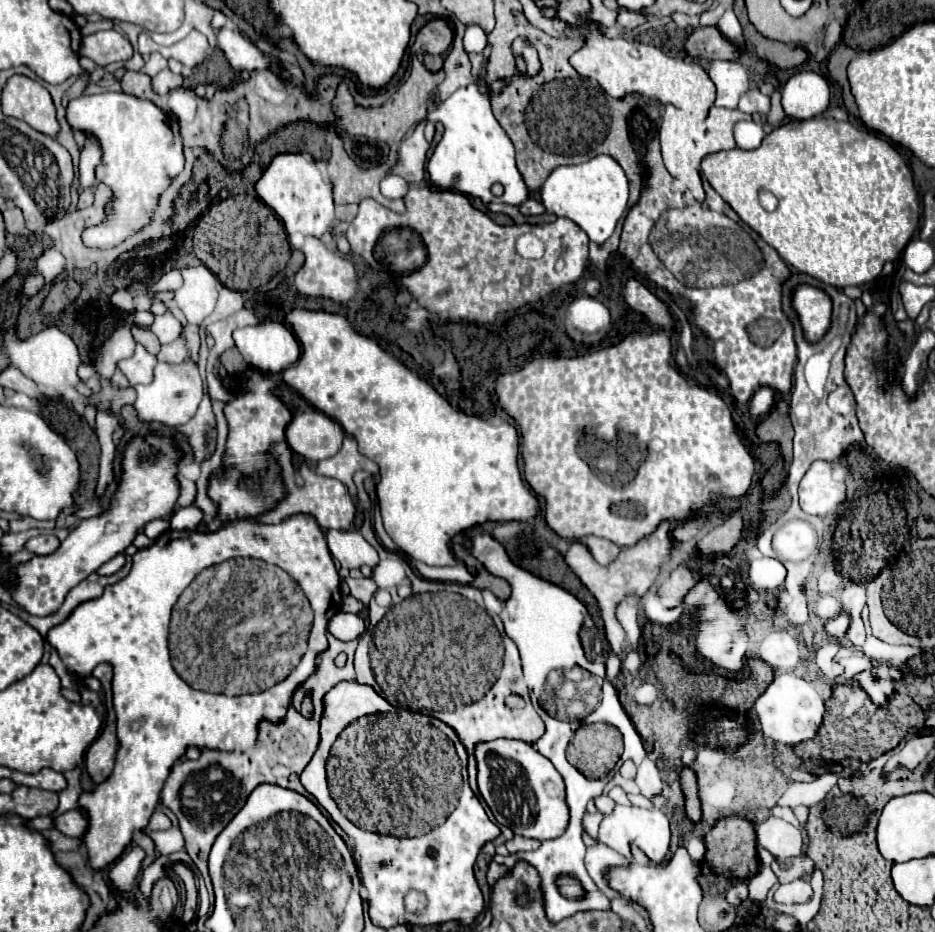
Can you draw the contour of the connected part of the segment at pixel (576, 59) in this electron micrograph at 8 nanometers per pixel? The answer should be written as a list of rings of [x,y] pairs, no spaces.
[[[596,26],[590,28],[584,48],[570,56],[570,64],[580,76],[596,80],[608,96],[618,100],[626,94],[642,94],[662,104],[688,110],[702,120],[708,116],[708,110],[716,100],[716,86],[700,62],[670,58],[652,44],[628,42],[624,38],[608,40],[596,30]]]

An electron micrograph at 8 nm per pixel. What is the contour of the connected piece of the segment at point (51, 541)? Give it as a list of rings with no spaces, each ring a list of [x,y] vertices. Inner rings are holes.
[[[42,534],[42,536],[32,538],[26,546],[28,546],[30,552],[34,552],[34,554],[38,554],[38,556],[48,556],[48,554],[52,554],[54,550],[58,550],[60,540],[58,540],[54,534]]]

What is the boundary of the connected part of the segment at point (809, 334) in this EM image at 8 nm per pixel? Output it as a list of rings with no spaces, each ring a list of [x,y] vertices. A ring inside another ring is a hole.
[[[804,284],[794,294],[794,308],[802,320],[806,338],[818,342],[830,328],[832,314],[830,298],[822,290]]]

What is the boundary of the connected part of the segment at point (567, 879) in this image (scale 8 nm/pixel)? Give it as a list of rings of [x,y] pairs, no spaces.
[[[558,876],[556,878],[556,886],[558,886],[558,892],[564,898],[568,898],[568,900],[580,900],[580,898],[584,898],[582,884],[576,878],[572,878],[572,876]]]

